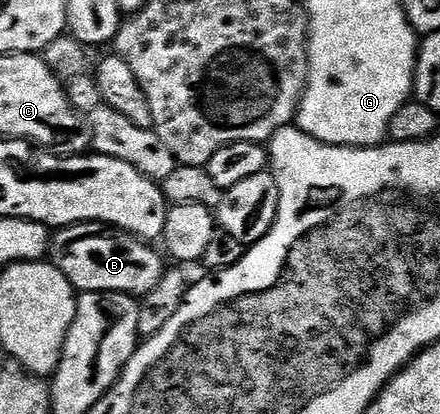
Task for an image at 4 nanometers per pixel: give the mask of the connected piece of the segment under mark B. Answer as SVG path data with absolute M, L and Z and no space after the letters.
M128 233L118 234L118 239L112 239L109 235L85 235L82 239L73 239L65 248L54 246L51 251L53 266L61 268L63 277L72 285L73 290L80 293L83 291L118 291L120 295L143 297L155 289L167 270L166 260L162 252L156 251L156 246L142 241Z

